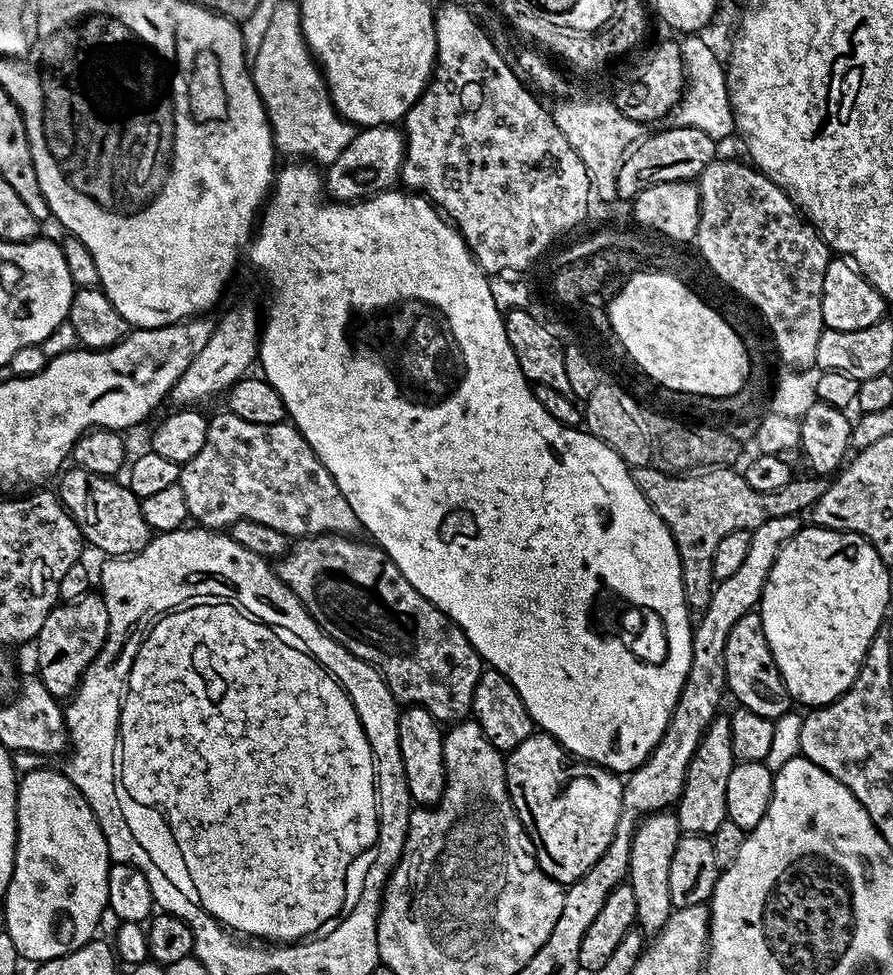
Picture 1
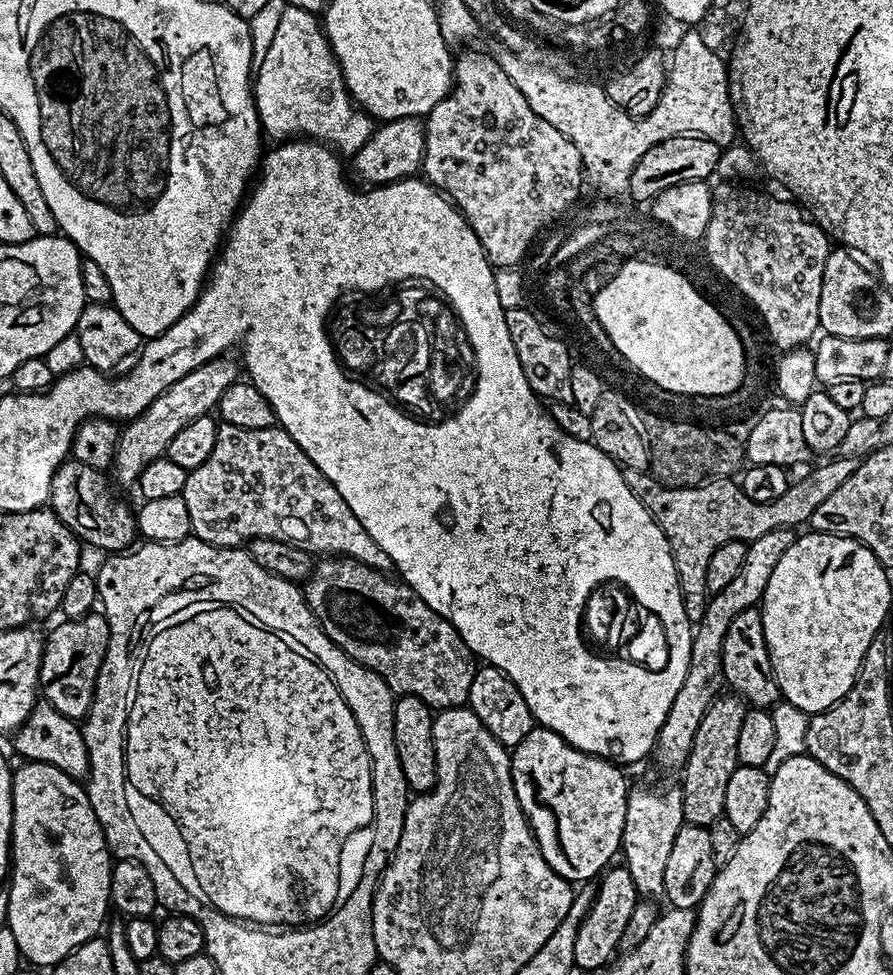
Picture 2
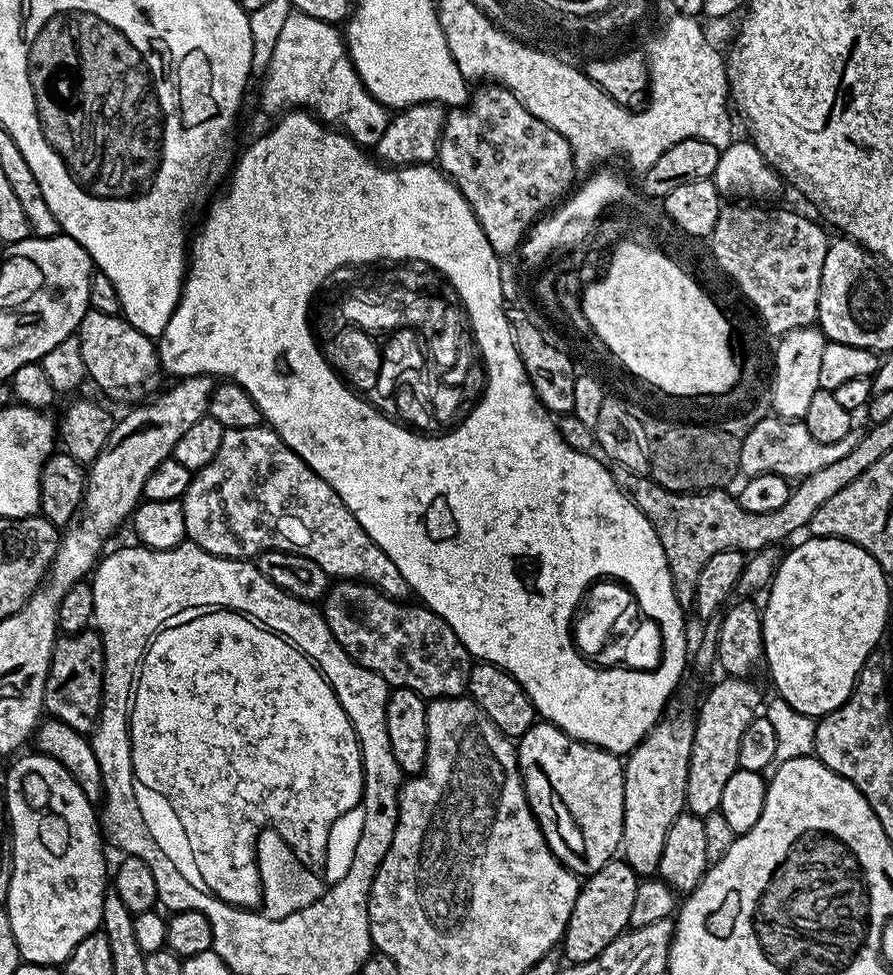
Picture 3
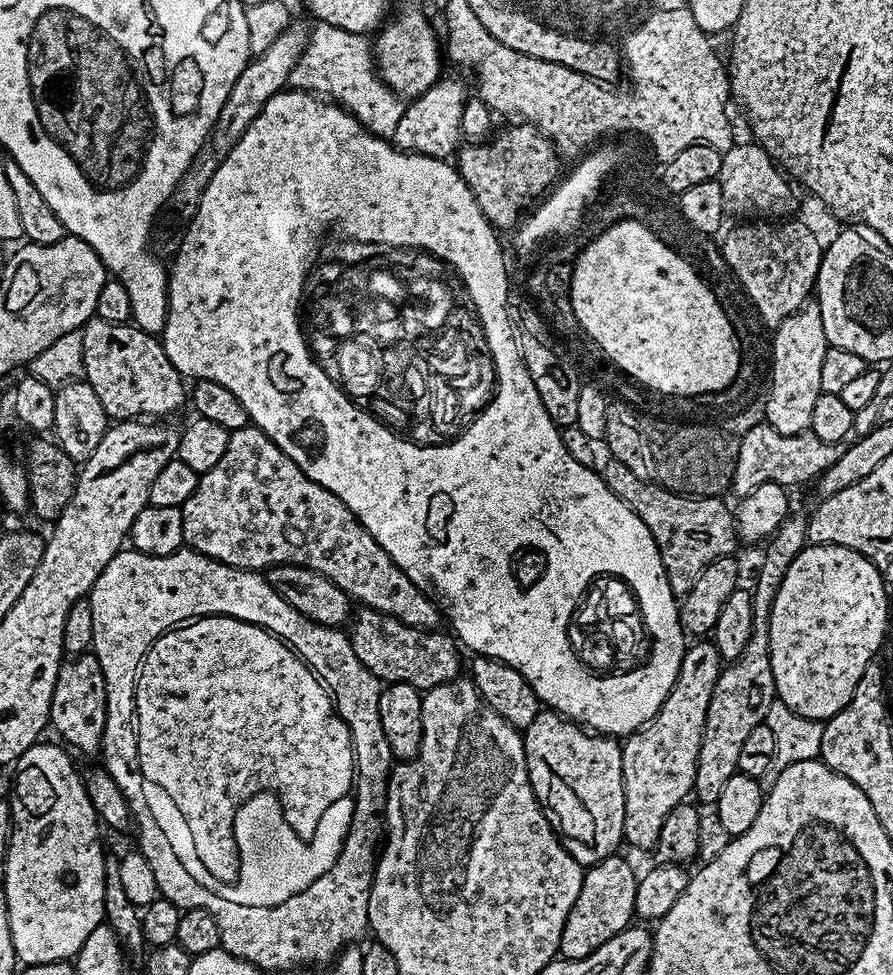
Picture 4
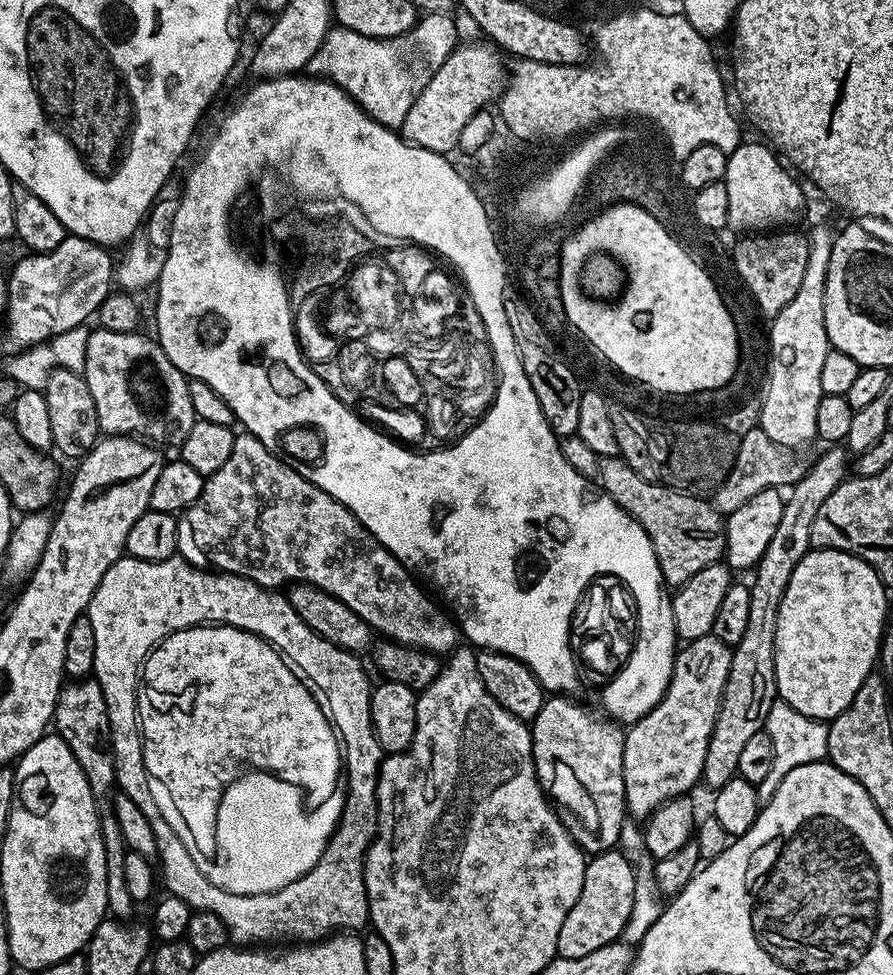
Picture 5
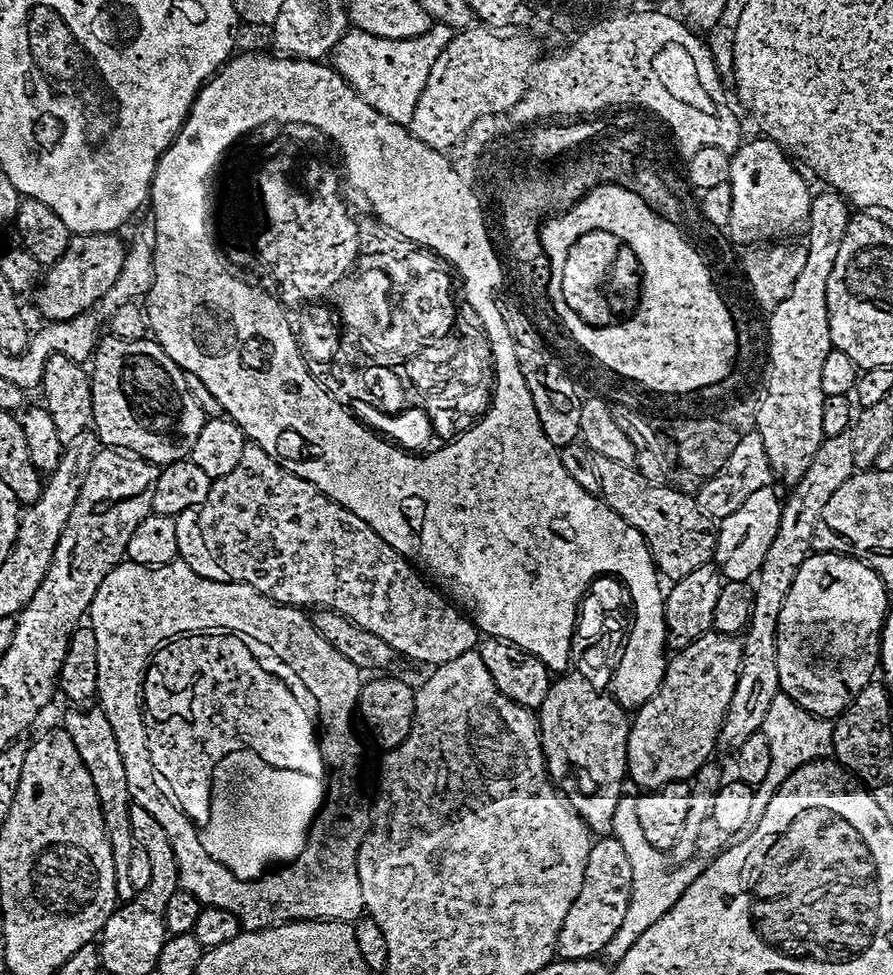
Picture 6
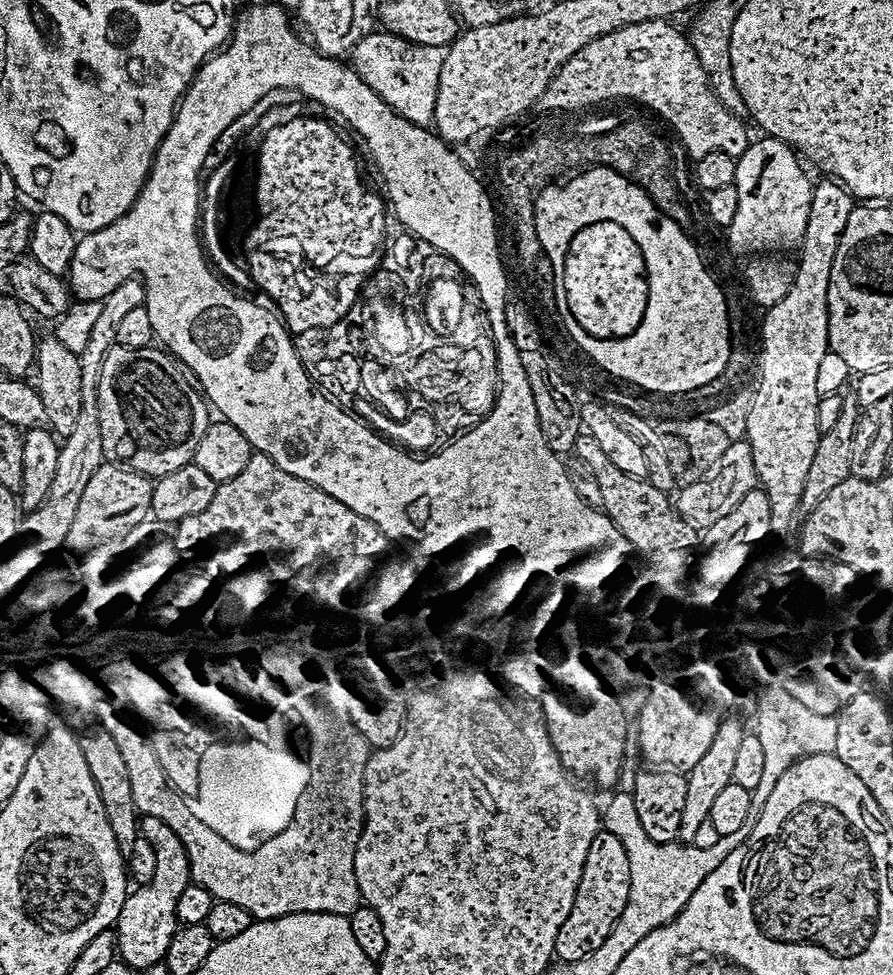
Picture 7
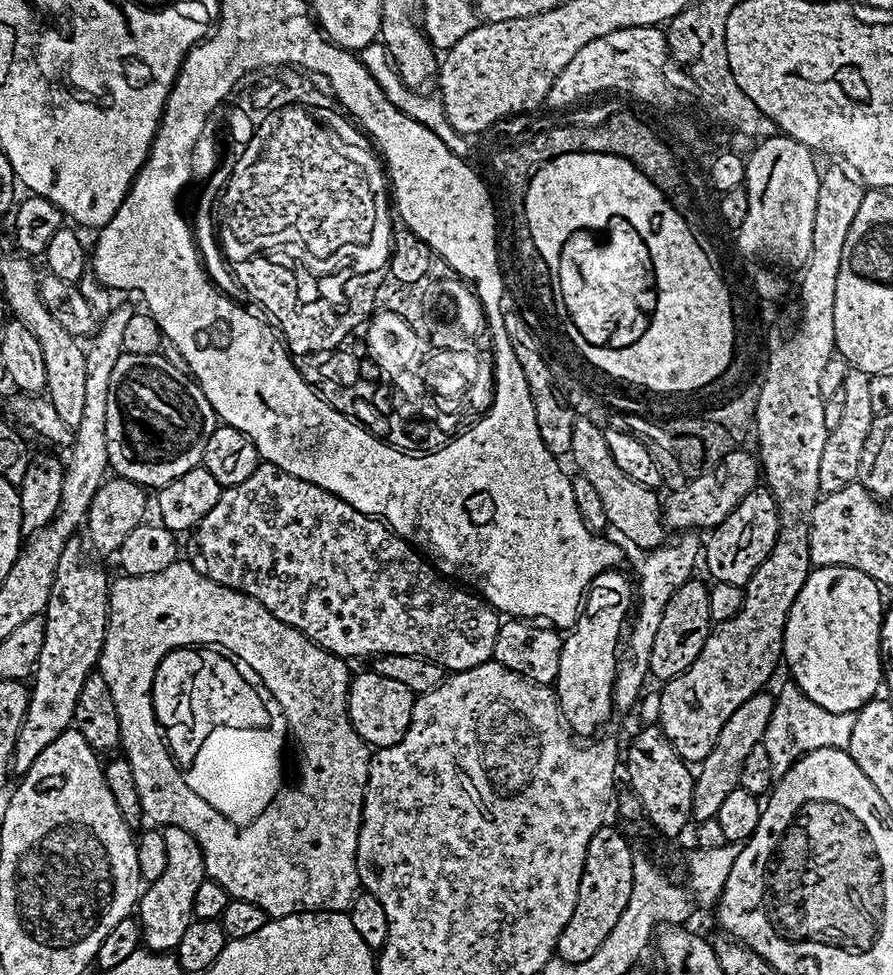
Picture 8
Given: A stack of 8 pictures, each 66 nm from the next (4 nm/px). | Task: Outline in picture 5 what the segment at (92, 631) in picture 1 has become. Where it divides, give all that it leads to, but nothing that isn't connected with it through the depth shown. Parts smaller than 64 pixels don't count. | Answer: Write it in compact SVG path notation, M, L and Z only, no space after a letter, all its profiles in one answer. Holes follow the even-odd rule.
M80 678L61 687L60 697L56 700L54 732L64 739L66 746L70 746L74 758L78 758L78 766L82 766L86 774L93 796L97 801L107 801L117 787L116 763L112 753L112 731L106 698L96 679Z

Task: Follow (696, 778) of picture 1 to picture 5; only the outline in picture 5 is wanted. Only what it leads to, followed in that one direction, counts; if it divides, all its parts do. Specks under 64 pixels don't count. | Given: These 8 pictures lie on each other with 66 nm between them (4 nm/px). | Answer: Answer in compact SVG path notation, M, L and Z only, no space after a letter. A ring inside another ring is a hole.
M828 446L824 449L826 449L825 452L813 464L810 464L803 478L798 483L791 485L789 492L792 493L787 493L782 510L782 522L778 522L778 530L774 530L774 538L770 538L770 546L766 546L766 554L762 554L762 558L756 564L754 569L756 577L750 580L750 615L746 622L746 631L742 634L742 642L738 642L732 648L730 678L726 682L726 690L722 694L718 718L710 736L710 746L706 750L702 780L705 785L709 784L709 789L721 788L726 786L726 782L737 779L738 757L746 747L747 740L762 731L766 718L770 714L770 706L778 699L776 667L774 666L774 634L778 630L778 606L782 606L782 594L786 594L786 586L790 586L790 574L794 574L794 566L798 566L798 562L802 562L804 555L812 548L810 530L814 526L814 514L818 514L822 502L826 502L826 498L830 498L830 494L834 494L834 490L844 483L850 472L850 456L843 447Z

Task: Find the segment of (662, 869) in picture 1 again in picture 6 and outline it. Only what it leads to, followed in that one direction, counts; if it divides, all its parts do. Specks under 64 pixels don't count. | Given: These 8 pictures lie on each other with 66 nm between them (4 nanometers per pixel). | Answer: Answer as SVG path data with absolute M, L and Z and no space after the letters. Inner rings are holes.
M715 630L694 638L690 646L679 649L676 657L667 661L664 669L664 683L654 698L635 709L628 729L628 771L627 779L632 780L640 790L659 790L666 784L679 784L693 779L704 764L713 759L712 751L718 748L720 728L728 712L734 688L738 682L740 663L744 657L744 645L740 636L722 634Z

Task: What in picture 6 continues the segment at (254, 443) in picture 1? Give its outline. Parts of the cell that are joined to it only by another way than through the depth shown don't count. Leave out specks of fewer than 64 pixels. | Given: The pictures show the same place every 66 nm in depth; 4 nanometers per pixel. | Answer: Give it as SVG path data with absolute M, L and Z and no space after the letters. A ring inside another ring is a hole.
M251 442L245 443L242 450L242 458L230 474L222 474L222 478L212 481L210 494L206 494L206 502L202 502L196 508L182 510L180 516L175 517L176 529L178 530L178 556L184 561L194 574L211 580L236 580L240 584L249 584L264 596L279 604L288 604L295 608L329 608L335 612L343 613L348 619L363 629L377 634L378 638L390 645L397 655L404 655L416 662L435 666L453 661L458 655L473 651L480 640L480 634L476 626L464 617L433 585L430 585L419 574L419 571L400 552L394 550L389 544L373 530L364 519L342 507L336 500L330 499L324 492L320 492L306 478L295 476L290 470L286 470L276 461L273 456L266 454L262 446Z

